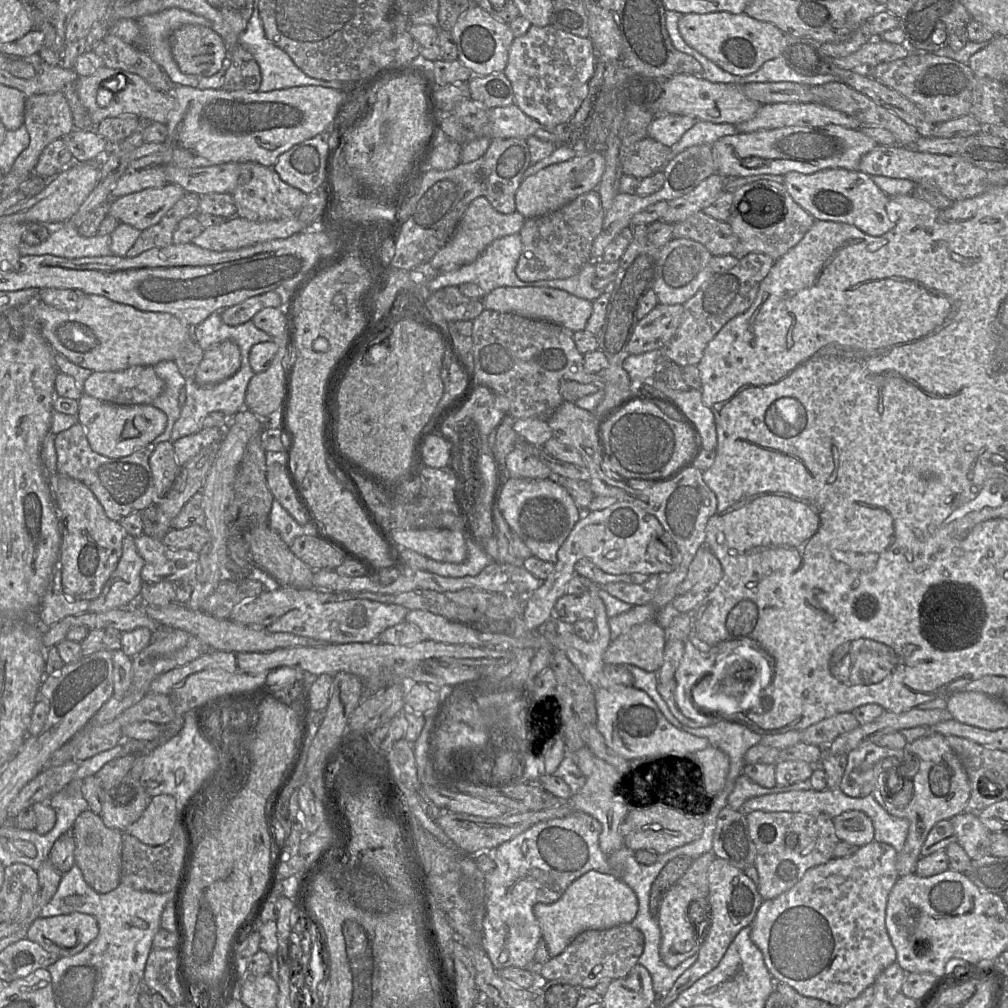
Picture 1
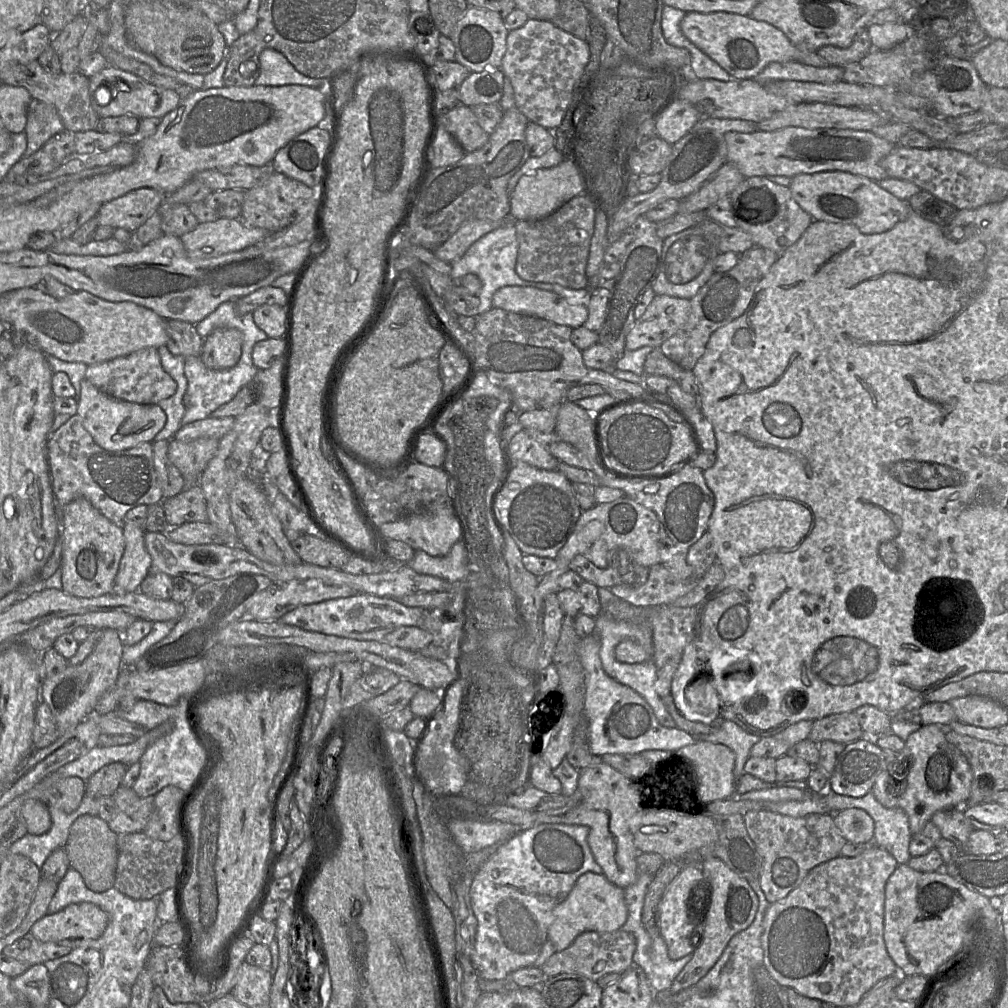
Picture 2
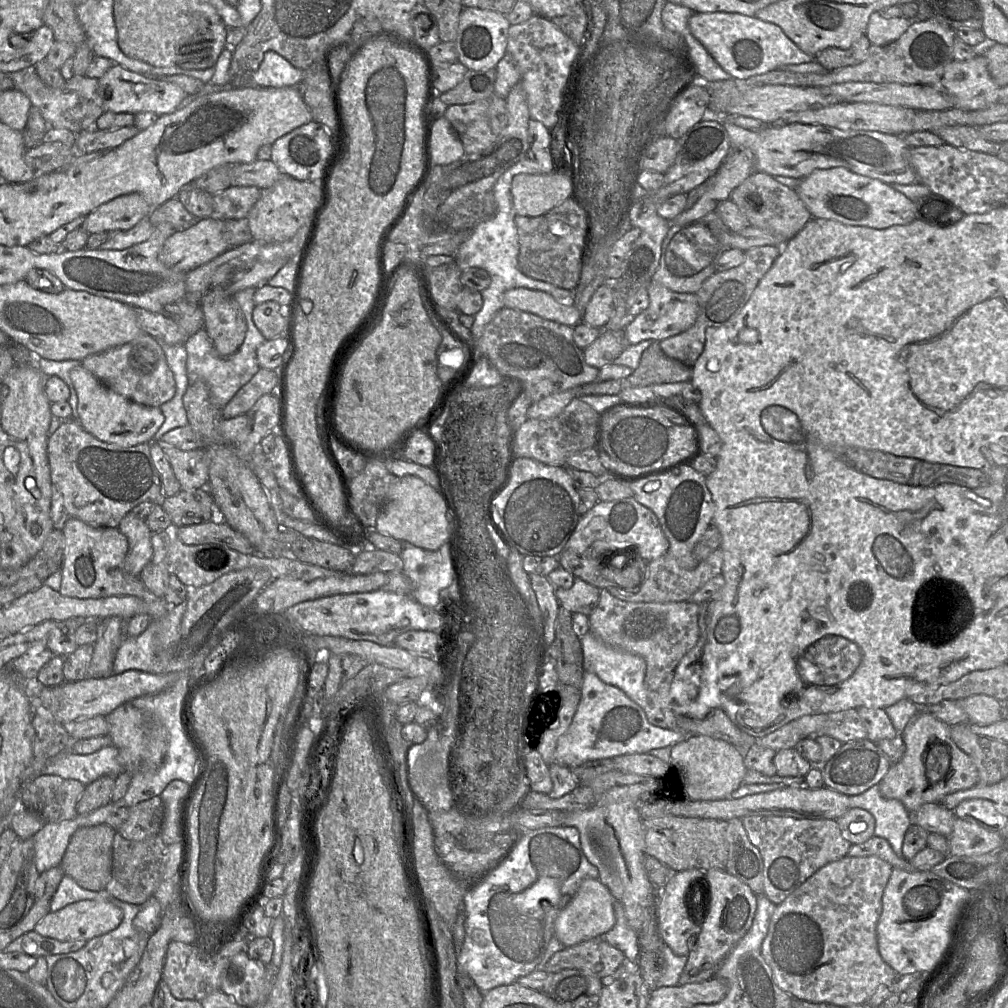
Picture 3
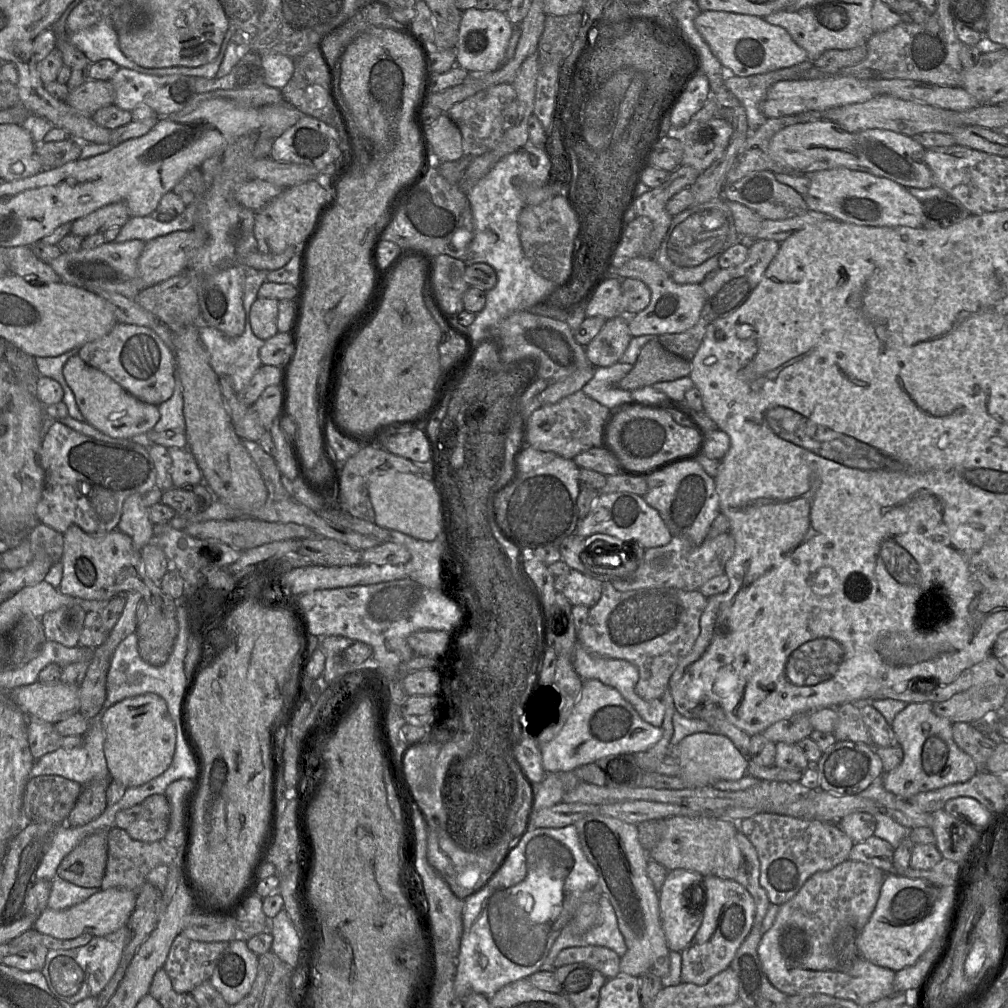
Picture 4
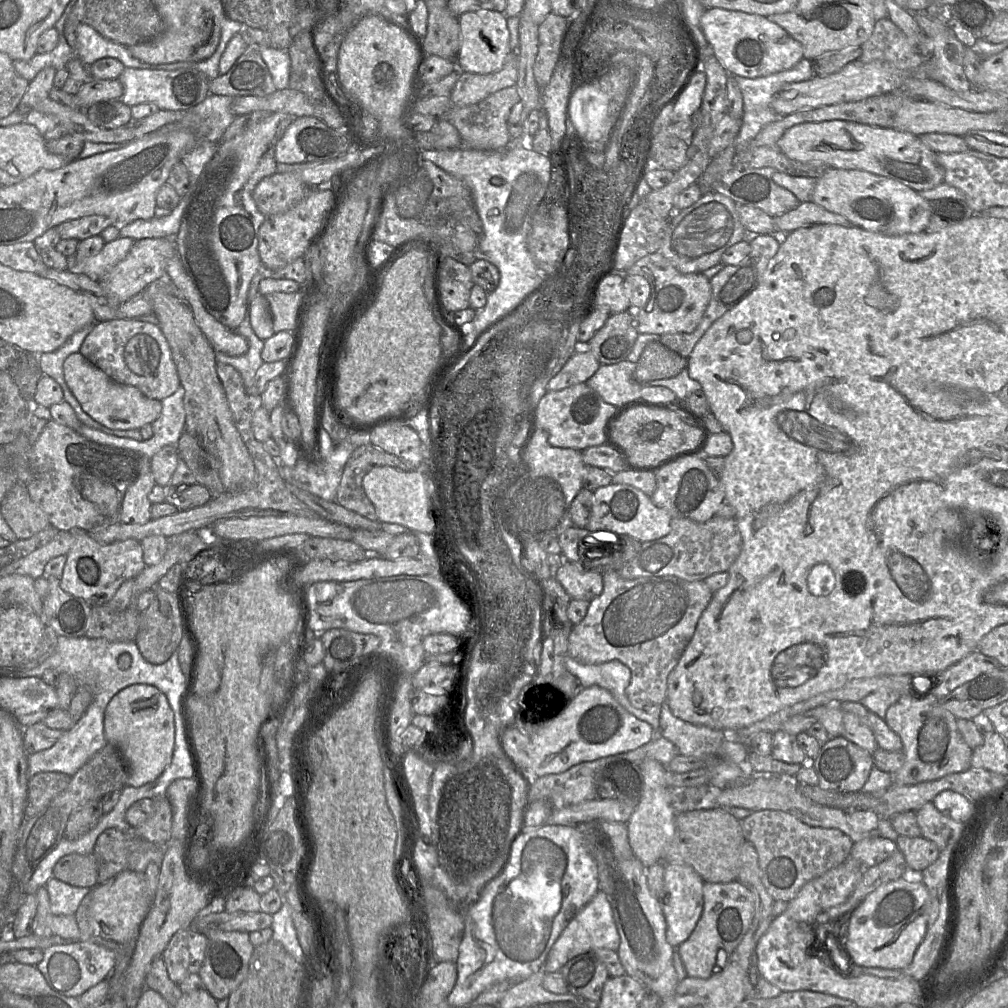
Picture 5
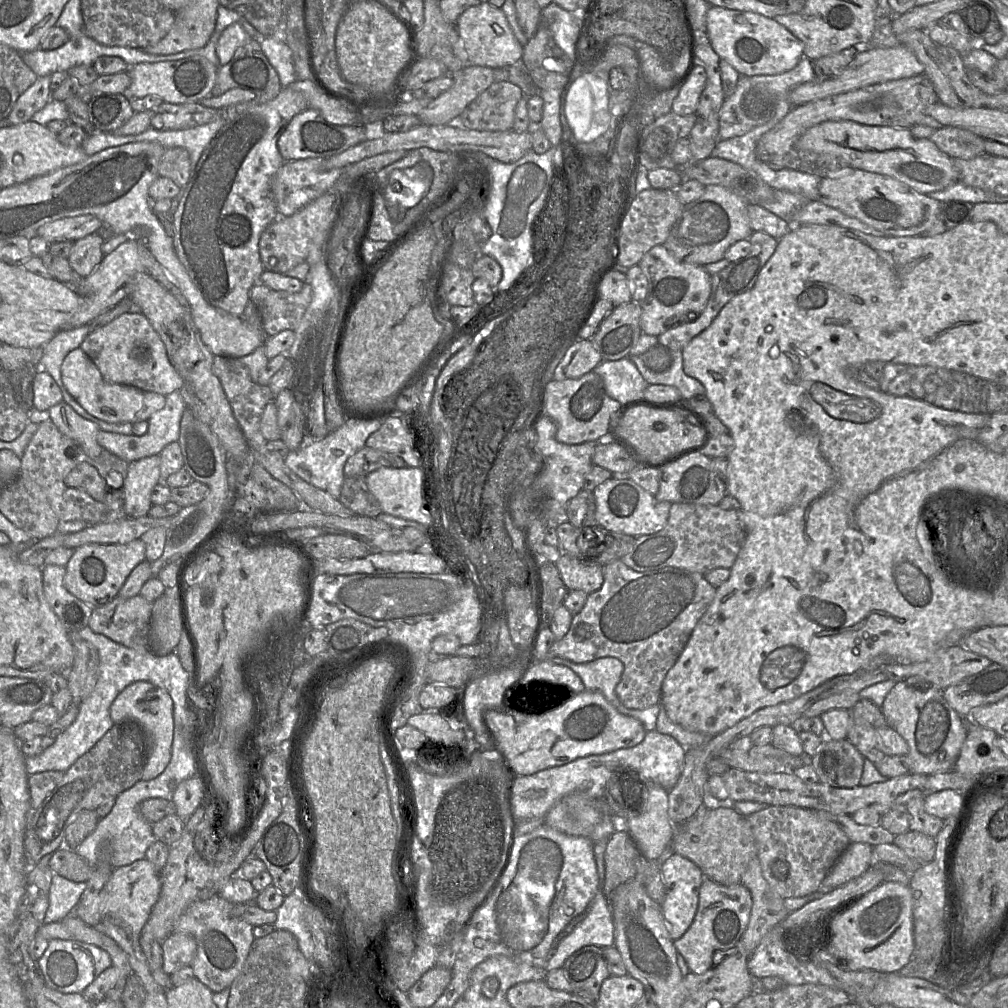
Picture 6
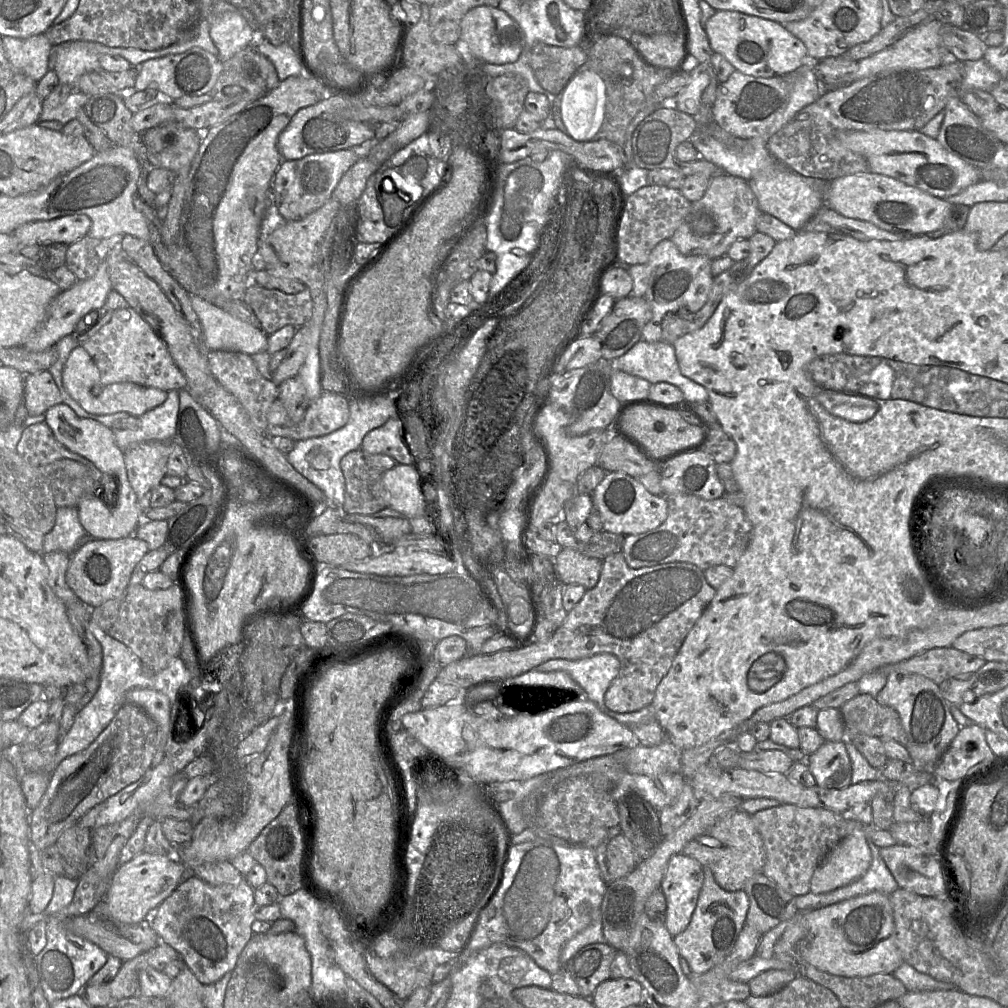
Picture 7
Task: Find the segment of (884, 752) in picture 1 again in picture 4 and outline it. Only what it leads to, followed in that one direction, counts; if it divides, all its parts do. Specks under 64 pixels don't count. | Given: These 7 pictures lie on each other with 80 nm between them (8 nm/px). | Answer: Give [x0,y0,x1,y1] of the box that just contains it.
[814,741,883,795]

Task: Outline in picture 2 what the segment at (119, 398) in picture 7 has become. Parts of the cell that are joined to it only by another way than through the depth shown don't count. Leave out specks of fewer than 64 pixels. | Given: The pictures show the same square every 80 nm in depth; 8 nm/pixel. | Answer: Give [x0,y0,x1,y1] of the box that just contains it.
[76,378,167,451]

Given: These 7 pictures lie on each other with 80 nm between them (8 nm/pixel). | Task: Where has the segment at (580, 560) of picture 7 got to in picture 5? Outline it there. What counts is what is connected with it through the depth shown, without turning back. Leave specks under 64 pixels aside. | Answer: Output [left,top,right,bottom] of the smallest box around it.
[554,561,603,601]

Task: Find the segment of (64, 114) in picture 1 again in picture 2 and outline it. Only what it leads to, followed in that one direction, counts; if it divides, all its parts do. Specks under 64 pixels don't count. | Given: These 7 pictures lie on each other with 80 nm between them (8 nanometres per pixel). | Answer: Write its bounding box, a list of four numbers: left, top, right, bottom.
[24,99,65,157]

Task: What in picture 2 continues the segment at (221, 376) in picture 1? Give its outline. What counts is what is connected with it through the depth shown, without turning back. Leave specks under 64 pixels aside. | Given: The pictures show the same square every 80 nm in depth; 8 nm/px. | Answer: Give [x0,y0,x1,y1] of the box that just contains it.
[201,328,243,369]

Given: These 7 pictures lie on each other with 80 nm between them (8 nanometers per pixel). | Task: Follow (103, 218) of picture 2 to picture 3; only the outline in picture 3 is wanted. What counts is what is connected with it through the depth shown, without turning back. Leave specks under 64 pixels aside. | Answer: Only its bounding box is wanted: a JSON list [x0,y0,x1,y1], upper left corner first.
[81,193,151,234]

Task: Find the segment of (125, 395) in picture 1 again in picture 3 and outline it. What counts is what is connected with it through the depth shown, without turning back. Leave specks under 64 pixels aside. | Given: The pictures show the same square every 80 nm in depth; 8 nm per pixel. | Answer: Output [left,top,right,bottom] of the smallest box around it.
[81,332,176,407]

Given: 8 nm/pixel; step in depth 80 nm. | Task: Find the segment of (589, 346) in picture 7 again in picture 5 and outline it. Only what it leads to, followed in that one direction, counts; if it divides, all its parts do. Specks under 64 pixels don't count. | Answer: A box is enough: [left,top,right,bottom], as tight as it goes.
[547,347,599,391]

